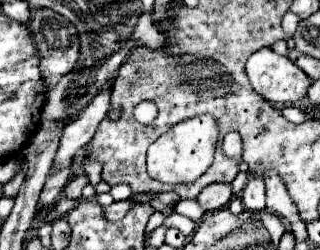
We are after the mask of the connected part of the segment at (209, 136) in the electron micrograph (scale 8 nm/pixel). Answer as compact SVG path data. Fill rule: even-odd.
M198 115L174 125L168 133L158 137L148 147L146 155L148 174L153 179L162 181L166 179L170 181L184 179L185 183L196 181L212 163L216 139L218 139L218 127L210 115Z

